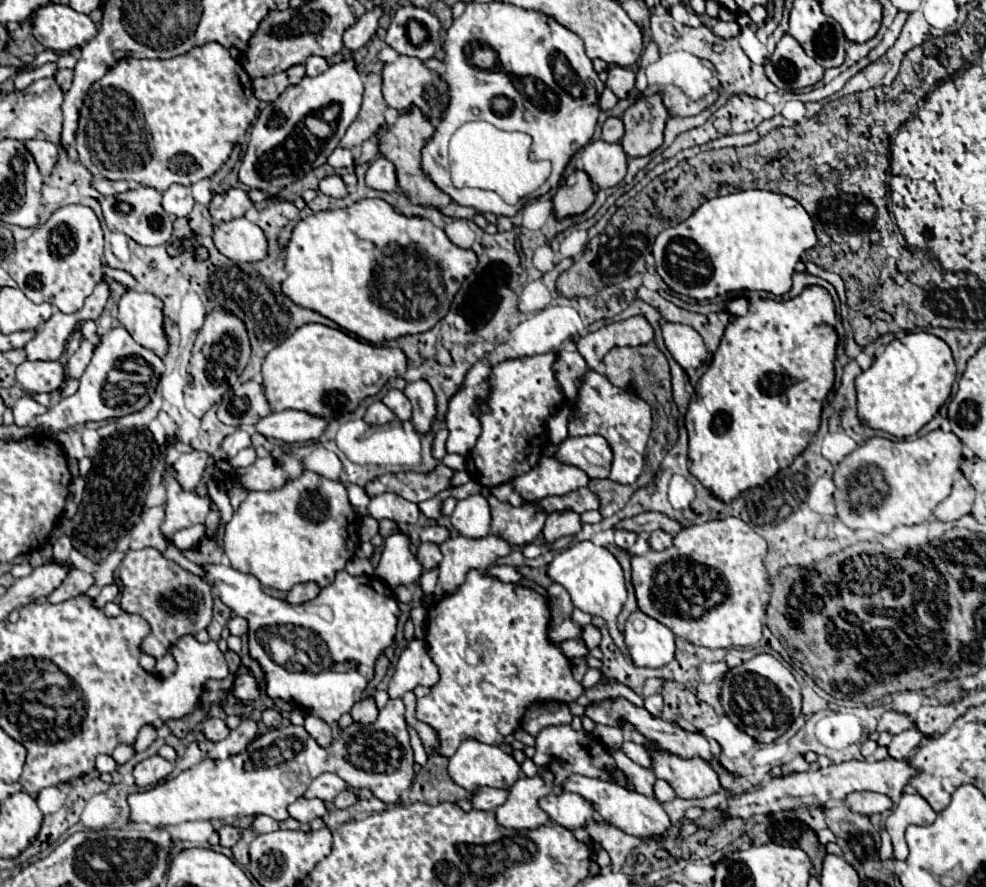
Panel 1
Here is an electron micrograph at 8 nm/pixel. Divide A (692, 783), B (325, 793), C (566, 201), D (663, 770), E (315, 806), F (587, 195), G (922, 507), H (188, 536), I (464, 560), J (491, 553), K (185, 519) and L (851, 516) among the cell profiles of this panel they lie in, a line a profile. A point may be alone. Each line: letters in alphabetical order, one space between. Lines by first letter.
A D
B
C F
E
G L
H
I J
K

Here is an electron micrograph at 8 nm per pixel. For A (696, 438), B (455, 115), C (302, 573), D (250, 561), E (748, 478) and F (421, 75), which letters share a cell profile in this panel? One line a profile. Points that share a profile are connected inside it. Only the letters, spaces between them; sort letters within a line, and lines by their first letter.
A E
B
C D
F

